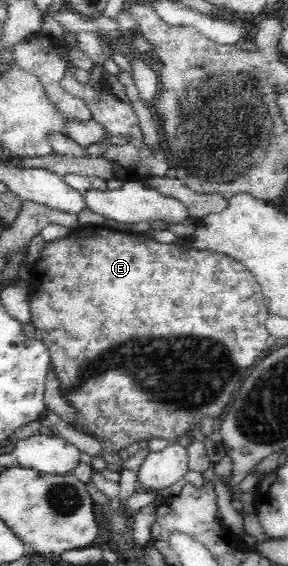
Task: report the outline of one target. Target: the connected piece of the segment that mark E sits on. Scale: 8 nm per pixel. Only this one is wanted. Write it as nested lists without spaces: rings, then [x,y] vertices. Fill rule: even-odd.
[[[96,229],[92,239],[66,236],[66,239],[46,243],[40,261],[34,263],[34,269],[30,270],[31,277],[28,280],[30,322],[37,329],[36,342],[45,346],[50,353],[61,396],[65,399],[65,403],[71,405],[76,411],[72,429],[78,431],[88,429],[80,433],[98,441],[106,453],[118,454],[131,443],[144,441],[144,439],[151,440],[157,437],[160,439],[181,437],[182,439],[182,435],[186,435],[204,417],[223,416],[222,411],[228,408],[249,369],[269,352],[271,336],[265,326],[268,308],[260,284],[242,262],[228,254],[196,248],[182,251],[182,248],[176,247],[176,244],[156,242],[148,235],[142,241],[142,237],[134,237],[116,229],[112,233],[102,229],[102,235]]]

